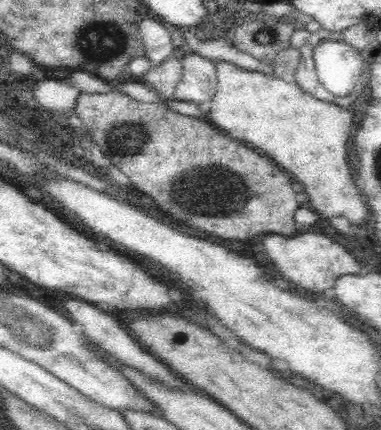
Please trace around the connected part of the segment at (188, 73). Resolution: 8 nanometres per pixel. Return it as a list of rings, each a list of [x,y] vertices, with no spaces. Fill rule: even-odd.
[[[186,54],[180,58],[182,76],[174,90],[174,100],[204,102],[216,92],[216,68],[214,62],[198,56]]]

